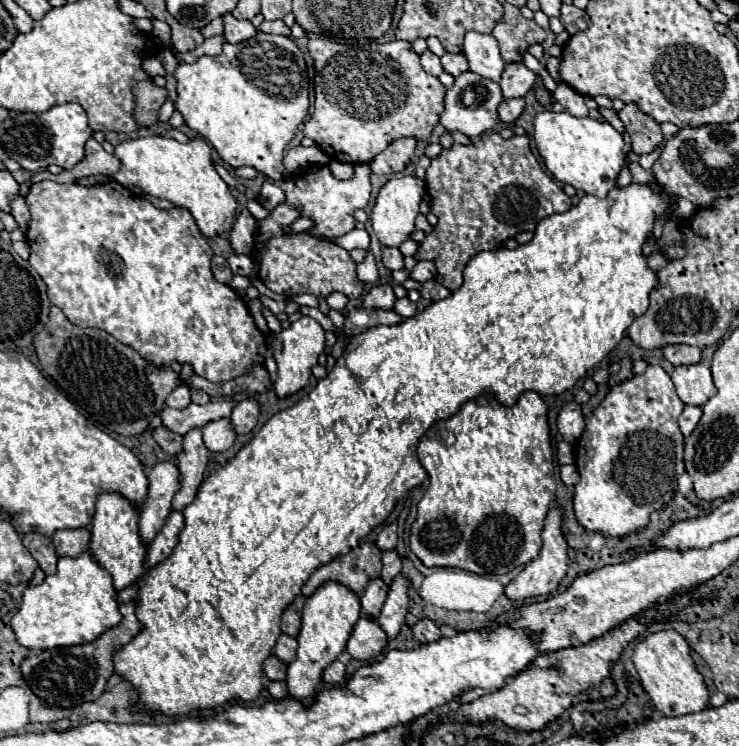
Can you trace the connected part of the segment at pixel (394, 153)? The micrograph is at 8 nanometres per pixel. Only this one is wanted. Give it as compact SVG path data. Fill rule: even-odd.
M411 137L393 141L381 155L377 155L377 157L369 163L371 173L375 173L375 175L401 173L401 171L407 167L407 163L411 161L413 151L415 151L415 145L417 145L417 141L411 139Z

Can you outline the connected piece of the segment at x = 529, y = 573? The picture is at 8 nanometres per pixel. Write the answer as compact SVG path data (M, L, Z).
M553 507L545 519L545 527L541 531L541 539L543 539L543 547L541 547L541 553L537 559L529 561L525 565L525 569L505 587L505 597L511 599L511 601L523 601L527 597L539 597L539 595L549 595L553 591L557 591L561 579L565 577L567 573L567 563L569 563L569 557L567 557L567 541L561 533L561 509L559 507Z

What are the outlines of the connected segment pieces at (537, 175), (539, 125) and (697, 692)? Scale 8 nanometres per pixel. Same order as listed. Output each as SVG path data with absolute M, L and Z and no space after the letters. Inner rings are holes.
M485 133L477 143L469 147L455 143L451 149L443 149L437 159L431 161L427 169L427 193L431 197L431 213L437 215L439 223L433 233L427 233L421 241L421 249L415 259L431 259L437 267L437 279L449 289L457 291L463 283L463 269L469 259L487 249L497 249L503 241L515 237L523 231L535 231L537 223L549 215L565 213L571 209L571 199L565 195L559 183L555 183L539 165L531 153L527 135L503 139L499 133Z
M541 111L535 121L535 145L545 163L559 183L569 183L589 195L605 199L615 187L617 175L623 167L623 135L609 123L599 123L591 117L573 117L571 113Z
M667 629L643 639L633 651L633 663L639 673L641 687L651 697L655 709L661 711L663 715L679 717L679 715L703 711L705 707L709 707L707 685L693 663L687 641L677 631Z

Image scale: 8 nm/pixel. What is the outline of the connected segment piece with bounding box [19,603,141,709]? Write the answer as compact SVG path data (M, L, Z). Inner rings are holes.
M121 603L119 605L121 623L117 627L111 627L101 637L97 637L91 643L77 645L77 647L61 647L61 649L49 649L49 651L35 651L27 655L19 667L21 677L29 685L29 689L43 699L49 705L55 707L77 707L85 701L95 701L101 697L103 687L107 679L113 673L113 651L125 643L129 643L139 631L141 623L135 617L135 603Z

